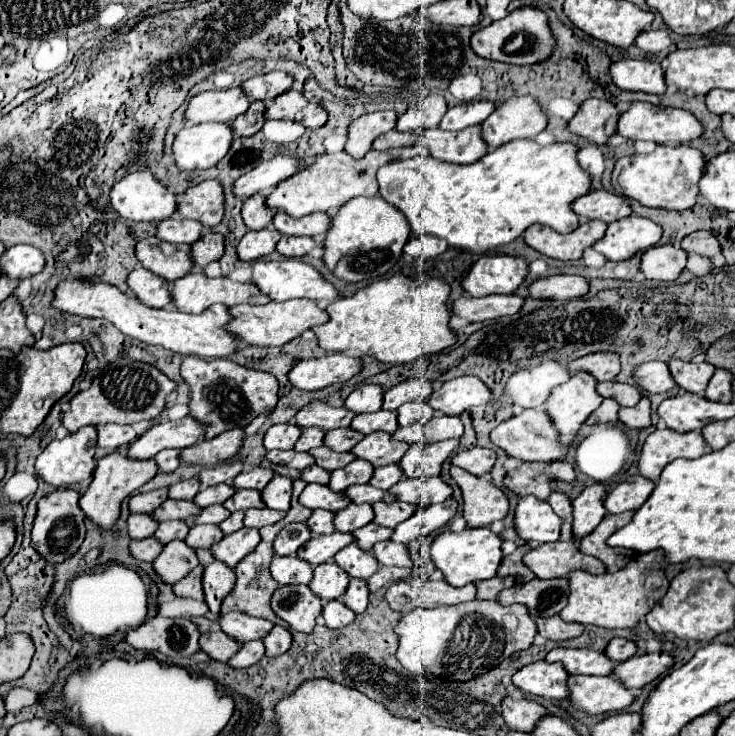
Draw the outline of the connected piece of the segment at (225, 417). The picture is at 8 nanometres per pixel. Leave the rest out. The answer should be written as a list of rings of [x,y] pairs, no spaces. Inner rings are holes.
[[[187,356],[181,364],[181,376],[191,390],[189,416],[195,416],[195,420],[203,424],[207,440],[231,428],[245,428],[259,414],[271,414],[279,400],[279,384],[275,376],[239,366],[229,358],[205,362],[197,356]]]

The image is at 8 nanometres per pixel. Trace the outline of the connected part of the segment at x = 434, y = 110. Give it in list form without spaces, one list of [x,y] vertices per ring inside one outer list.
[[[429,94],[415,108],[409,108],[405,114],[401,114],[397,118],[395,130],[409,132],[409,130],[417,130],[417,128],[435,128],[435,126],[439,126],[447,108],[449,106],[443,96]]]

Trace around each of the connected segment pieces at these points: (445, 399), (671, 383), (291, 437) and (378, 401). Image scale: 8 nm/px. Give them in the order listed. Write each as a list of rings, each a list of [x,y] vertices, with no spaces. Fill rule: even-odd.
[[[459,376],[455,380],[447,380],[429,396],[429,406],[447,416],[459,416],[461,410],[469,410],[473,406],[491,404],[495,394],[475,376]]]
[[[659,360],[641,364],[635,370],[633,378],[635,378],[635,382],[641,388],[645,388],[647,392],[653,392],[653,394],[657,394],[657,392],[671,392],[677,386],[675,380],[671,380],[671,370],[667,368],[667,364],[659,362]]]
[[[275,424],[265,432],[265,448],[267,450],[289,450],[301,436],[301,428],[297,424]]]
[[[363,384],[361,388],[353,390],[347,400],[345,408],[353,410],[355,414],[361,412],[377,412],[383,406],[383,386],[379,384]]]

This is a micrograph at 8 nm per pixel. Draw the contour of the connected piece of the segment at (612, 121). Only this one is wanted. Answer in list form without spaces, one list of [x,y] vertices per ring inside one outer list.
[[[589,98],[585,100],[577,114],[567,122],[567,130],[587,138],[593,144],[605,144],[615,132],[619,112],[611,102]]]

